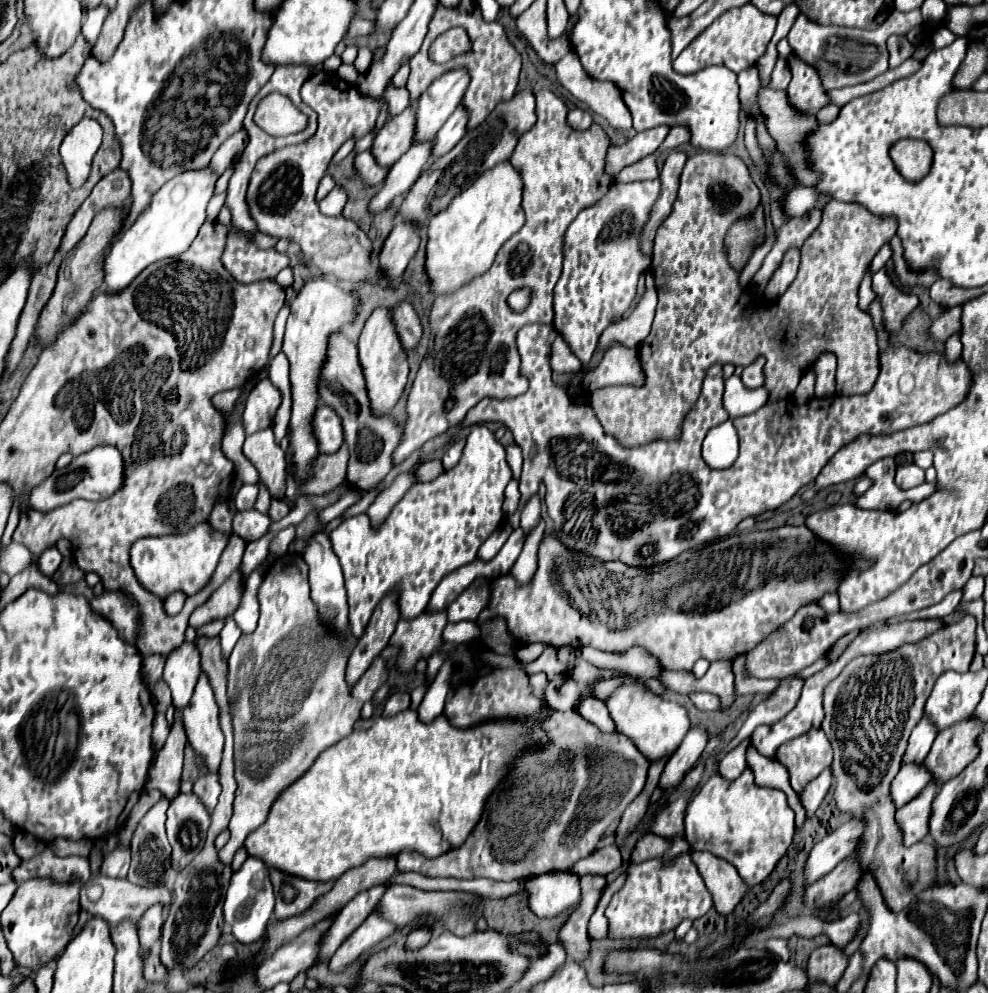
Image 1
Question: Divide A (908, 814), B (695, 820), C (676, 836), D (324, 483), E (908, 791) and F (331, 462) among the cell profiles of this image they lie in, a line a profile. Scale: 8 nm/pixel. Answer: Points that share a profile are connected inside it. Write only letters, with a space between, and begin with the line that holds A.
A
B
C
D F
E

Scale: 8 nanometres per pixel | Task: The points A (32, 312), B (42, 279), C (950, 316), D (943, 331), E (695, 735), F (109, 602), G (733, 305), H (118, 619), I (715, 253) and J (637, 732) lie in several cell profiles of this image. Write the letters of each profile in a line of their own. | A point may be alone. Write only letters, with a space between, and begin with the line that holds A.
A B
C D
E
F H
G I
J

